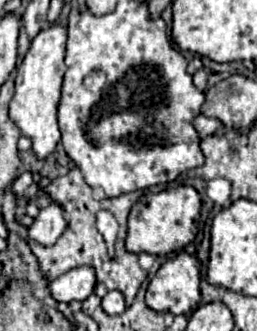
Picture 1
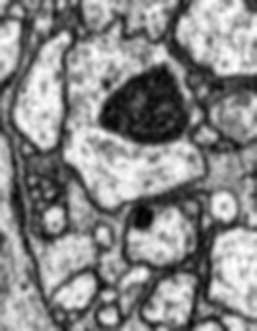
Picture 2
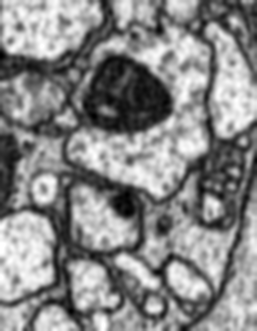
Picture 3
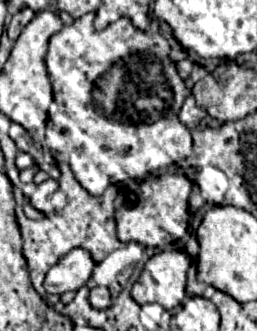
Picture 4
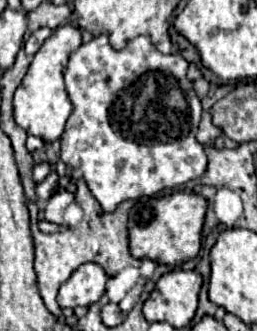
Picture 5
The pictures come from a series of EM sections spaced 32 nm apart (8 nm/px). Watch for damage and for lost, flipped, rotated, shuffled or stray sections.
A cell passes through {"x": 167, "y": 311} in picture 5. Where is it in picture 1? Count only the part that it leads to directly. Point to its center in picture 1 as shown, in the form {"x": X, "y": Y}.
{"x": 176, "y": 288}

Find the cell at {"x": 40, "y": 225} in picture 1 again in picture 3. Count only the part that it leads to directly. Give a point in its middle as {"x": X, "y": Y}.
{"x": 212, "y": 210}

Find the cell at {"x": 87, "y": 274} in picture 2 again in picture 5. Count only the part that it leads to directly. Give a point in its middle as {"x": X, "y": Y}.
{"x": 87, "y": 286}

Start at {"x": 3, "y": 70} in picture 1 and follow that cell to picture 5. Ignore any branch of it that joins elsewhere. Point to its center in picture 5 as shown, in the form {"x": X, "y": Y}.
{"x": 9, "y": 31}

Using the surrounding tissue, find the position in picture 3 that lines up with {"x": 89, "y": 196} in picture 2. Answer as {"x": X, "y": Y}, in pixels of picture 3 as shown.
{"x": 180, "y": 187}

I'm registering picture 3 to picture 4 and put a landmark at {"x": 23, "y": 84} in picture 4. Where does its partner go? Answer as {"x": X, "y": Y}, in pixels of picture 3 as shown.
{"x": 234, "y": 93}

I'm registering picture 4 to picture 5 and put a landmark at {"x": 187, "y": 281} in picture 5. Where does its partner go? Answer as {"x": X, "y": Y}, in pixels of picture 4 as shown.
{"x": 176, "y": 261}

